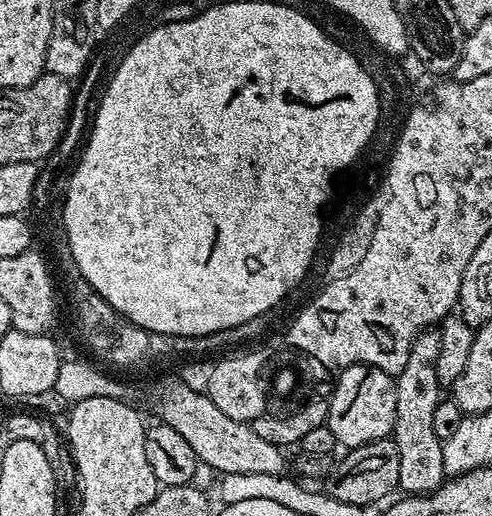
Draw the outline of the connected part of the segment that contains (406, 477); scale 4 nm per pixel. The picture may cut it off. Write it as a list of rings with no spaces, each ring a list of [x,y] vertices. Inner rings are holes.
[[[438,329],[422,330],[409,348],[409,360],[395,378],[397,412],[393,441],[397,448],[398,489],[407,496],[426,496],[445,481],[443,473],[443,439],[433,432],[433,411],[441,400],[441,387],[437,380],[437,356],[441,352]]]

